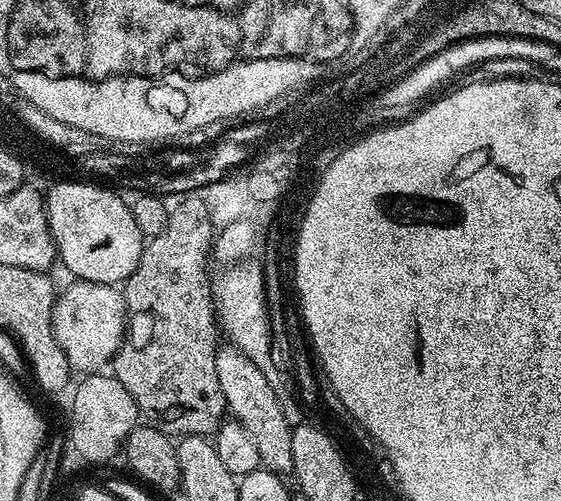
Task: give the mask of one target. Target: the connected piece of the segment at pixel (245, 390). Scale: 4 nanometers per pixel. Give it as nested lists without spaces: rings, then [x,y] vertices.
[[[235,346],[217,347],[216,365],[218,366],[218,386],[224,391],[224,402],[231,419],[237,420],[250,434],[255,449],[260,455],[260,463],[272,472],[288,474],[292,471],[290,458],[290,438],[293,425],[286,422],[282,406],[278,406],[278,394],[266,382],[266,374],[246,358],[246,354]]]

